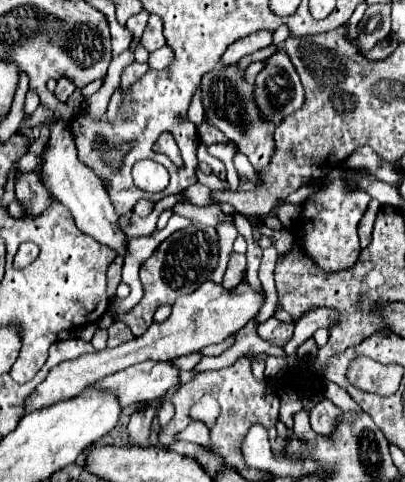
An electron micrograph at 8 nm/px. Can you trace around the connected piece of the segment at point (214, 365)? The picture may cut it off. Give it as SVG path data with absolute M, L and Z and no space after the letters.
M251 319L239 333L237 333L237 341L231 349L227 349L225 353L221 353L219 357L203 357L199 361L199 365L195 367L197 371L207 371L207 369L223 369L227 365L231 365L233 361L237 361L239 357L247 355L247 353L267 353L267 355L284 357L287 359L288 366L291 369L295 368L295 361L297 361L297 367L300 365L306 368L306 364L298 356L287 356L282 347L275 347L267 341L263 341L259 335L257 335L257 319Z

